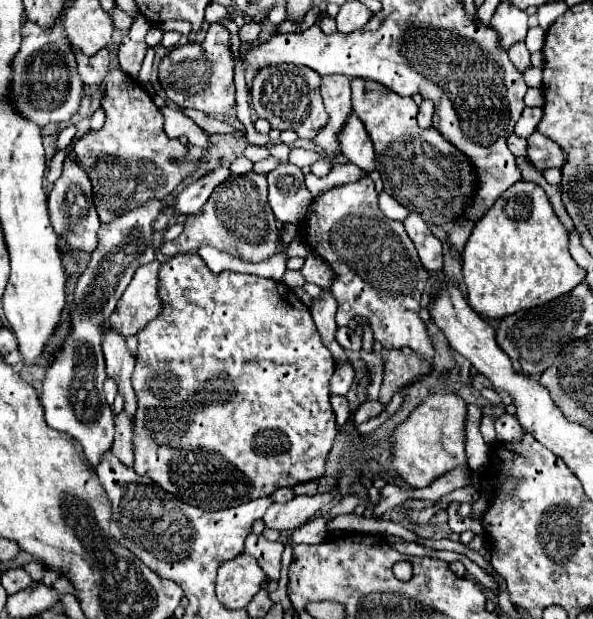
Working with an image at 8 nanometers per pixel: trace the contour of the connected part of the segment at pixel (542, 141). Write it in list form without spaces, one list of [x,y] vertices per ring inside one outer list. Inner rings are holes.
[[[533,132],[527,138],[527,154],[531,164],[537,170],[547,170],[547,168],[561,168],[567,162],[567,152],[547,136]]]

